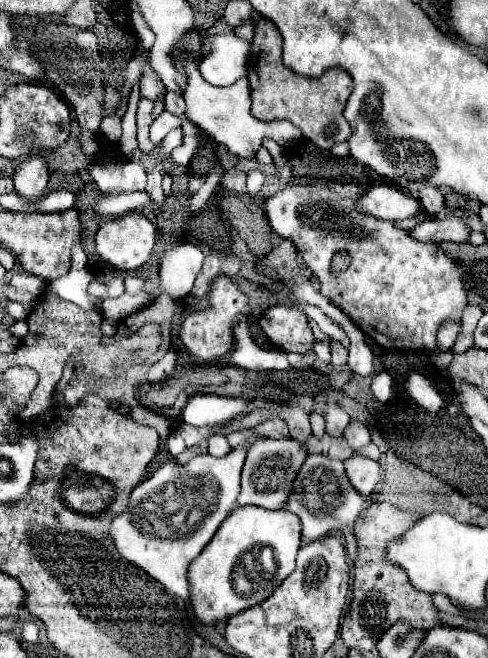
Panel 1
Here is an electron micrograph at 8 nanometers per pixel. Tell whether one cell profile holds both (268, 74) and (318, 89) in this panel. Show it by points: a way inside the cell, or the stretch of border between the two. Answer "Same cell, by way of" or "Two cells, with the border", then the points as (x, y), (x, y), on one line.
Same cell, by way of (263, 80)

